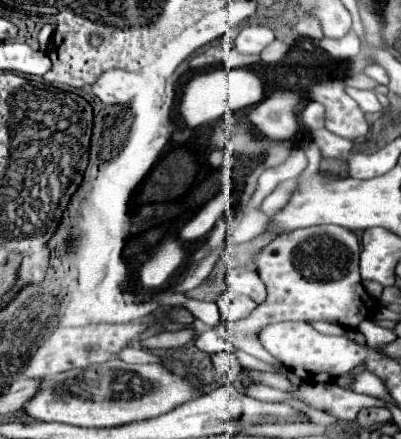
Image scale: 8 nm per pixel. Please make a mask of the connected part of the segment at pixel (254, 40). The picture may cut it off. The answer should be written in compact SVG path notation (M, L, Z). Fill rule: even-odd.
M247 25L235 39L235 47L239 49L239 53L245 55L257 55L261 53L269 43L275 41L275 33L271 27L267 25Z

